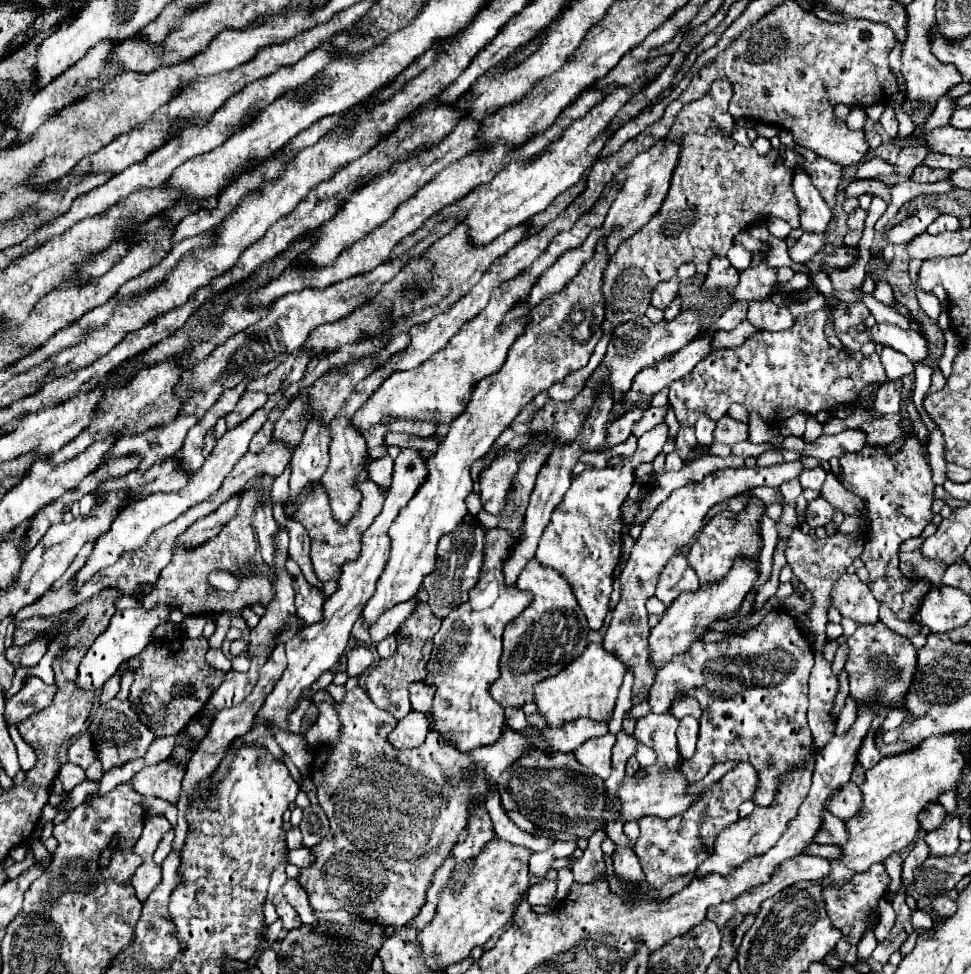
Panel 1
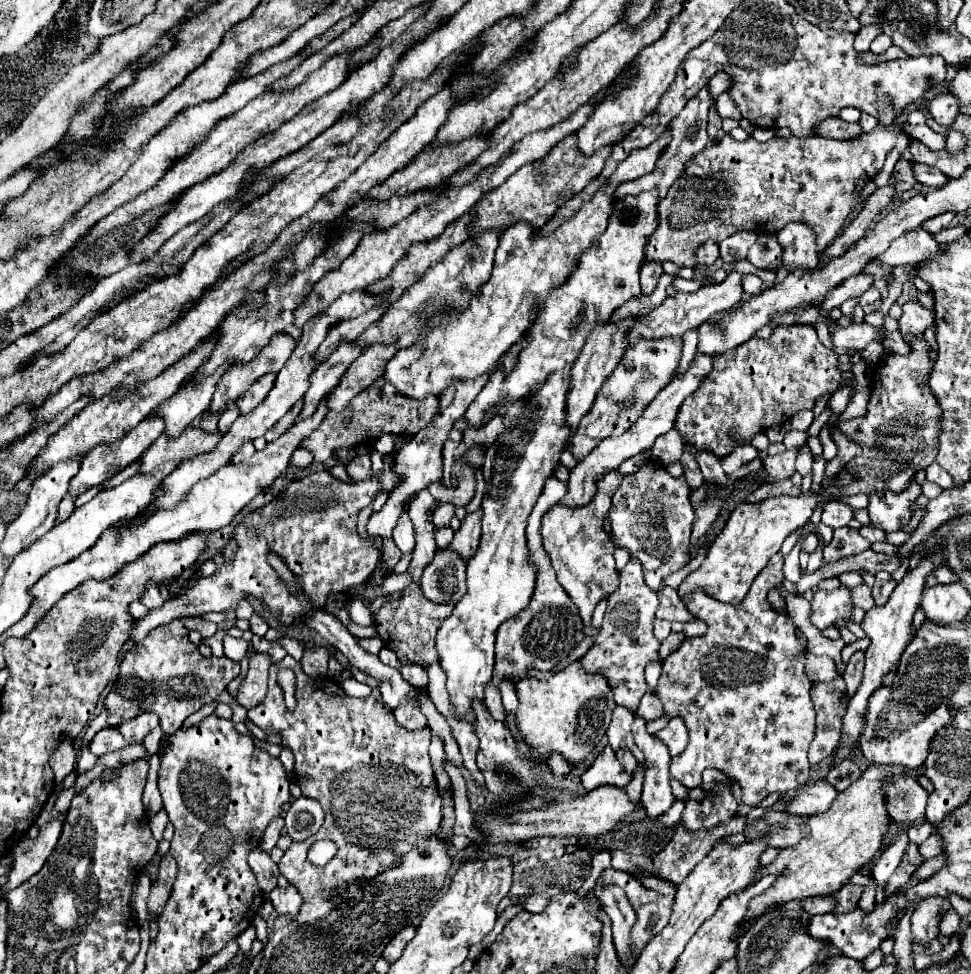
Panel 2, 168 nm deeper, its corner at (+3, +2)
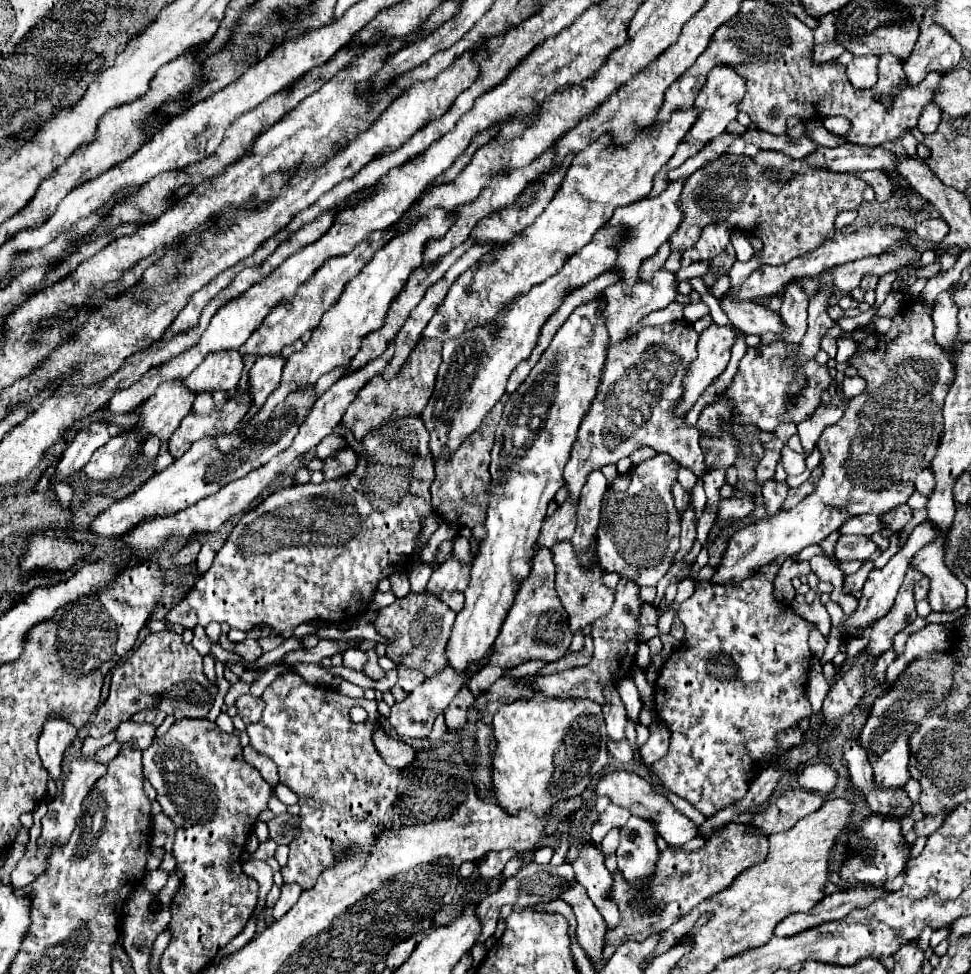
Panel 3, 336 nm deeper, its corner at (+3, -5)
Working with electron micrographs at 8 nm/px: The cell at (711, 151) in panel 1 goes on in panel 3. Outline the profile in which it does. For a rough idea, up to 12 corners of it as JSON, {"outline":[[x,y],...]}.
{"outline":[[749,155],[695,171],[671,251],[711,223],[783,265],[821,247],[867,181]]}

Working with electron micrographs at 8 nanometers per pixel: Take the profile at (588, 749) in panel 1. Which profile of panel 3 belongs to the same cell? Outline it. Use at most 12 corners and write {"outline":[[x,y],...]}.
{"outline":[[611,771],[595,797],[653,819],[669,845],[697,835],[697,825],[651,783],[629,771]]}

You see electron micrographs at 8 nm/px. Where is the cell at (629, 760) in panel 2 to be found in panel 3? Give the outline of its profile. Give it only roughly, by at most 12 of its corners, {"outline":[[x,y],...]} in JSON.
{"outline":[[627,739],[609,741],[609,753],[621,763],[633,761]]}

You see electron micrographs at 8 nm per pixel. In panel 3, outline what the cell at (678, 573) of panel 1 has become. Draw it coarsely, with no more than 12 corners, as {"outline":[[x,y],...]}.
{"outline":[[671,455],[605,493],[605,571],[657,585],[679,551]]}

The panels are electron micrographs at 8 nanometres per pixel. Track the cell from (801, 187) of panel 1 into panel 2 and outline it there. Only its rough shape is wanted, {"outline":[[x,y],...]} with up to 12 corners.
{"outline":[[807,224],[777,232],[787,272],[817,268]]}

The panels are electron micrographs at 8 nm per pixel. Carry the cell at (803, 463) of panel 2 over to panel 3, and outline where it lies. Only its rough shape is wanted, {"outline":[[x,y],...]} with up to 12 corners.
{"outline":[[781,449],[781,461],[787,475],[805,471],[805,457]]}

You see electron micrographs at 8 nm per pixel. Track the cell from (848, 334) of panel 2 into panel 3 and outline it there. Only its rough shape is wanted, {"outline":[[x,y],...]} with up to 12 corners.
{"outline":[[721,297],[721,309],[745,335],[785,333],[763,303]]}

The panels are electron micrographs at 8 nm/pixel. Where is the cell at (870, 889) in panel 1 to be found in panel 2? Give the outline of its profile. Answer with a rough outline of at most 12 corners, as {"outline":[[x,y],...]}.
{"outline":[[845,884],[833,894],[835,912],[851,912],[857,908],[861,886]]}

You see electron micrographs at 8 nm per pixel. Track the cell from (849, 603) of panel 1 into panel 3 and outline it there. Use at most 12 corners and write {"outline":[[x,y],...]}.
{"outline":[[769,563],[699,581],[659,671],[661,783],[733,805],[811,715]]}

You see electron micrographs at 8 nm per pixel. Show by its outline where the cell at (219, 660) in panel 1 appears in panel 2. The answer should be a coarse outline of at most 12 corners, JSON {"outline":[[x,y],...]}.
{"outline":[[223,638],[225,656],[241,660],[247,652],[243,638]]}

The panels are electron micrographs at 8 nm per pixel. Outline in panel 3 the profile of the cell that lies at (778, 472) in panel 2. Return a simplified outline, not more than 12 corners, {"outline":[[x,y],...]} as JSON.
{"outline":[[765,481],[761,493],[767,515],[781,509],[789,491],[787,481]]}

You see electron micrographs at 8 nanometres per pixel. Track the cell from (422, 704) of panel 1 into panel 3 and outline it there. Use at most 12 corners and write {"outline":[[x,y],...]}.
{"outline":[[399,667],[399,685],[409,693],[425,681],[421,671]]}

